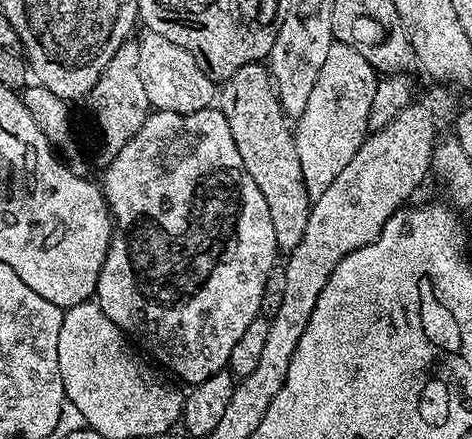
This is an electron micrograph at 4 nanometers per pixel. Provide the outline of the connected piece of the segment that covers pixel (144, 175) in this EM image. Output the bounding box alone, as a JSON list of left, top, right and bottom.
[95,107,278,385]

